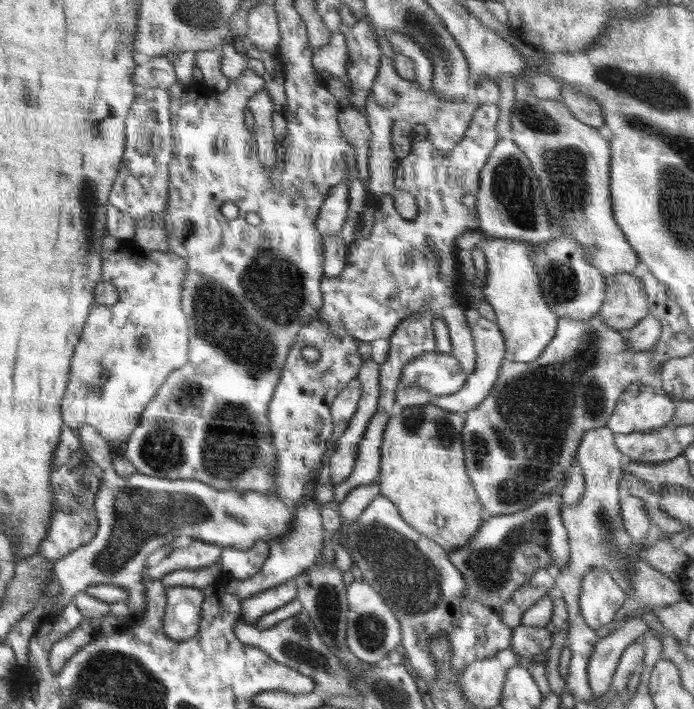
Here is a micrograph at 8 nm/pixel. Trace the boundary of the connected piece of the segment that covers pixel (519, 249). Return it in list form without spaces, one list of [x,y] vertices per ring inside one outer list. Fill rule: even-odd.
[[[477,227],[457,238],[456,249],[460,261],[463,287],[475,279],[472,249],[480,249],[485,254],[486,278],[483,282],[483,300],[490,303],[496,315],[496,322],[506,341],[505,362],[521,363],[536,360],[550,344],[557,327],[556,313],[543,299],[539,276],[531,259],[533,243],[502,238],[486,238]]]

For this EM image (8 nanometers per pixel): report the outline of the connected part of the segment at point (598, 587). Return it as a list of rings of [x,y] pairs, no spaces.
[[[592,567],[586,571],[581,581],[579,606],[591,629],[597,631],[612,622],[626,599],[626,592],[604,569]]]

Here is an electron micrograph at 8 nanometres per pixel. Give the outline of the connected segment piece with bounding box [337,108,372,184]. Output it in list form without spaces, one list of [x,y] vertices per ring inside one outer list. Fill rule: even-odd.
[[[344,108],[337,116],[339,129],[355,152],[356,174],[363,183],[368,183],[370,137],[372,136],[366,116],[358,109]]]

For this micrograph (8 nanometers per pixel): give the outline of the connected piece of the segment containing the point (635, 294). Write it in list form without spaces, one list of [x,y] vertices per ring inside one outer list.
[[[620,273],[606,281],[599,315],[607,327],[622,332],[636,326],[649,313],[641,281],[634,273]]]

